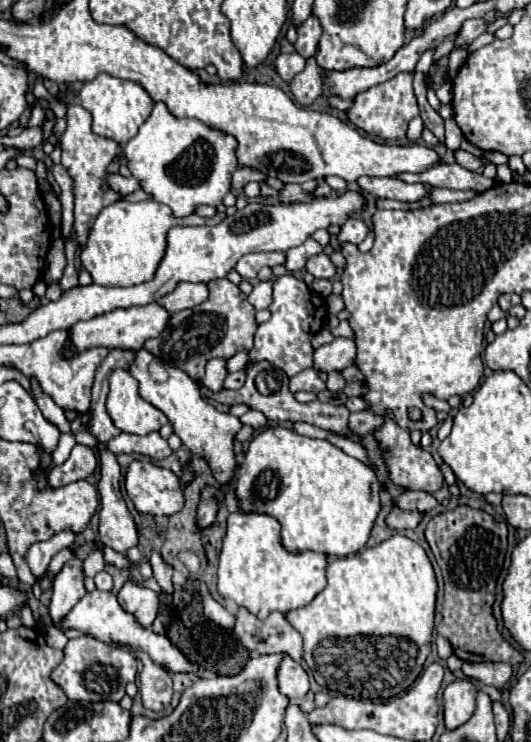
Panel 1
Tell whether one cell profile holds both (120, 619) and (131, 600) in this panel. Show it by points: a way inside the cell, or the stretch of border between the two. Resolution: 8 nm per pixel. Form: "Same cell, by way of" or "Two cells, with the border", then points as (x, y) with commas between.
Two cells, with the border (117, 596), (120, 606), (134, 614), (138, 622), (142, 623), (142, 626), (152, 627)

